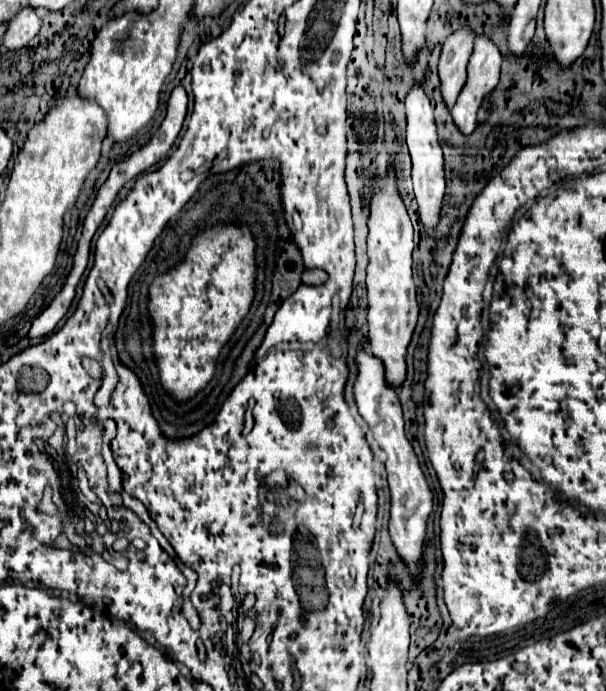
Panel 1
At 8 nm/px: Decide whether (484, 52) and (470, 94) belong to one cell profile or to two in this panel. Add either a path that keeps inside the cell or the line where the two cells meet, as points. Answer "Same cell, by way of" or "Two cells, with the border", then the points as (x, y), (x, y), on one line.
Same cell, by way of (476, 71)

